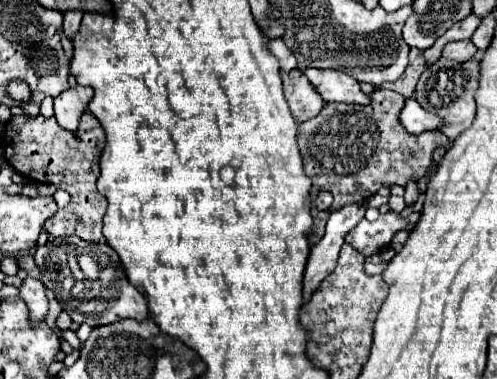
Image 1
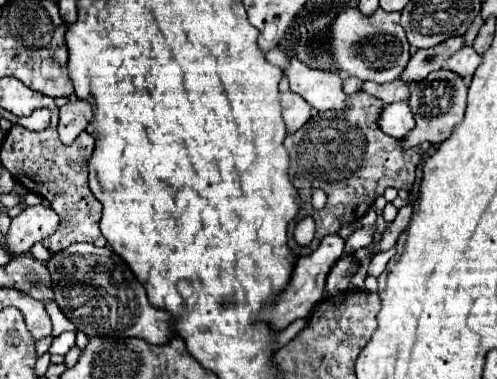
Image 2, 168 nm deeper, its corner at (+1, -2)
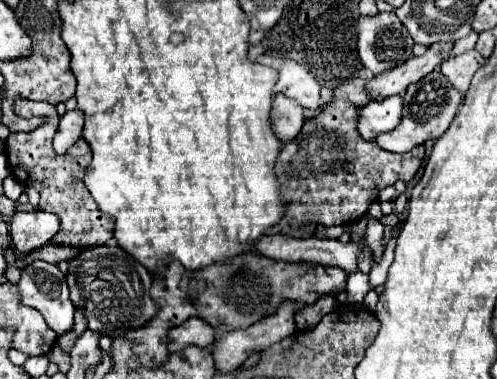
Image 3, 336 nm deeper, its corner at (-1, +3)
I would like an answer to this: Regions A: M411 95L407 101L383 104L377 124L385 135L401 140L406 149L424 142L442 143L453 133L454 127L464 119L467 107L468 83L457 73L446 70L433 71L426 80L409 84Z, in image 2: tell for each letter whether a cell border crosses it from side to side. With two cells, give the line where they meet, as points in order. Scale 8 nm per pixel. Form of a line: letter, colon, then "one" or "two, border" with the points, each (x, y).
A: two, border (407, 101), (414, 126), (400, 139)

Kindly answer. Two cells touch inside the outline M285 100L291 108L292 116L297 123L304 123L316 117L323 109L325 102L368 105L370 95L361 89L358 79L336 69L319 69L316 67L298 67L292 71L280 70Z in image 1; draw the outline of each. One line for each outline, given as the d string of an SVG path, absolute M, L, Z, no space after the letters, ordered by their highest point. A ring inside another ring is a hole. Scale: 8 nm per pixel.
M301 67L292 71L280 70L280 77L285 100L287 100L292 116L297 123L304 123L319 115L325 102L316 87L307 76L304 76Z
M301 67L304 76L319 91L324 102L349 103L368 105L370 95L361 89L358 79L336 69L319 69L316 67Z

